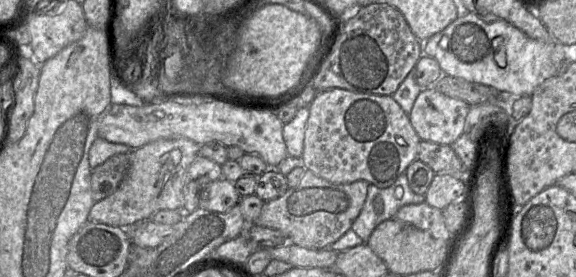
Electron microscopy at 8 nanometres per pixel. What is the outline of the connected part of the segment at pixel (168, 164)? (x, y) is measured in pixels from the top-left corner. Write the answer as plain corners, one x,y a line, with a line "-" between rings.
188,138
157,139
129,152
130,162
118,188
106,198
95,201
88,220
121,228
131,228
136,222
151,219
162,209
181,210
185,173
200,145

